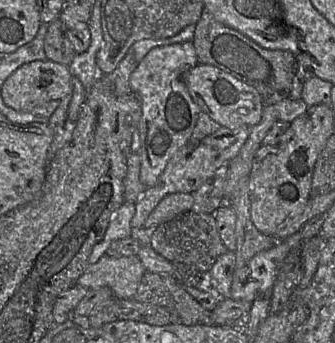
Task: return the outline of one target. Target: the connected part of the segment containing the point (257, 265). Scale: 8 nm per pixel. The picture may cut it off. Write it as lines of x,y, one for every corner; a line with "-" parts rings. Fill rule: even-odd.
293,235
256,254
248,262
248,277
244,283
233,279
230,299
253,303
259,297
268,296
278,274
281,262
292,252
299,251
303,244
301,235

